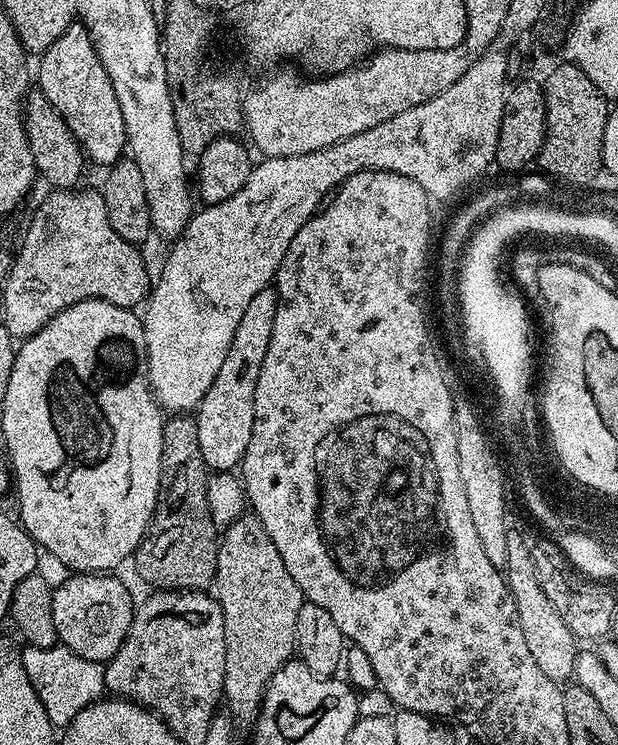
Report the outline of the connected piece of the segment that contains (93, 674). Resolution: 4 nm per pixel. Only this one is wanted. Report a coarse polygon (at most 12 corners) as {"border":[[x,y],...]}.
{"border":[[61,644],[23,668],[55,727],[103,695],[105,668]]}

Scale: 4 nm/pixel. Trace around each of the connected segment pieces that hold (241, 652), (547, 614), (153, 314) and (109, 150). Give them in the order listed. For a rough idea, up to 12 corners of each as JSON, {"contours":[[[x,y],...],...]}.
{"contours":[[[251,514],[223,533],[224,696],[255,725],[306,602]],[[509,531],[506,569],[538,670],[568,682],[578,641],[546,598],[522,533]],[[507,83],[267,157],[193,215],[142,308],[148,386],[199,409],[326,192],[384,169],[437,201],[496,159]],[[82,26],[42,53],[39,91],[89,161],[128,139]]]}

